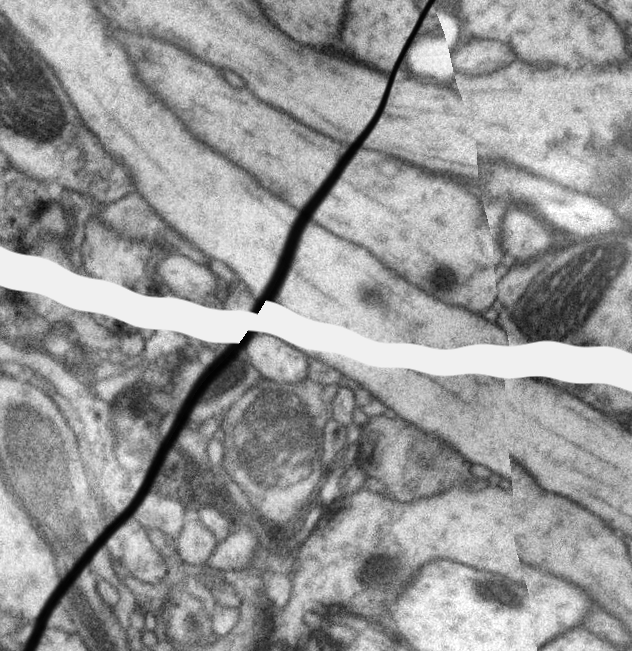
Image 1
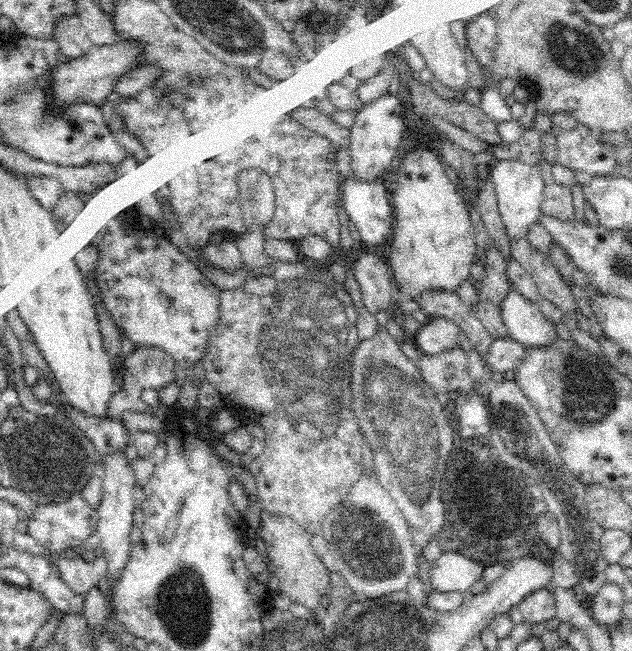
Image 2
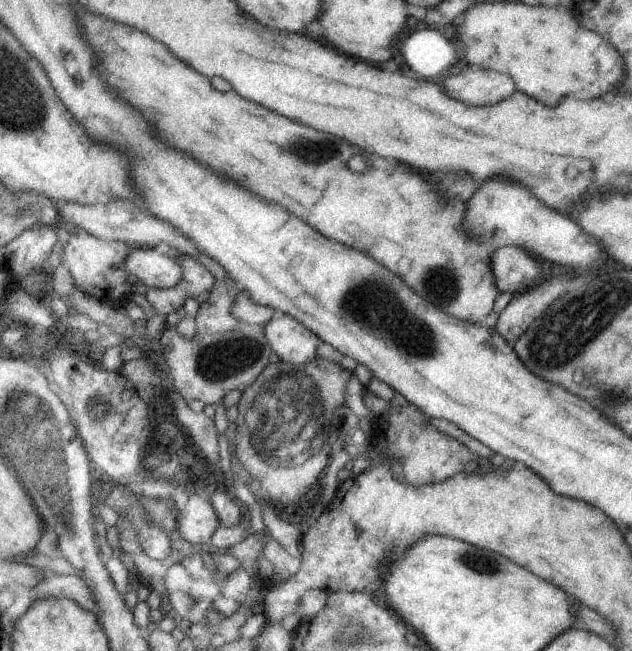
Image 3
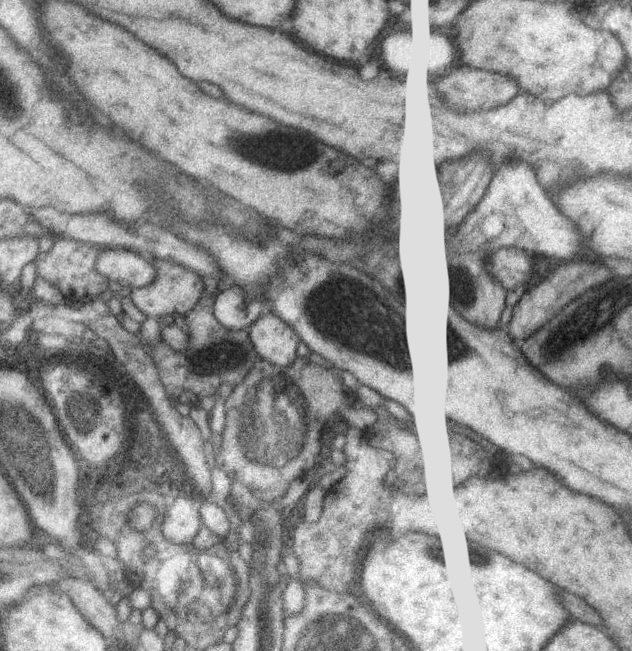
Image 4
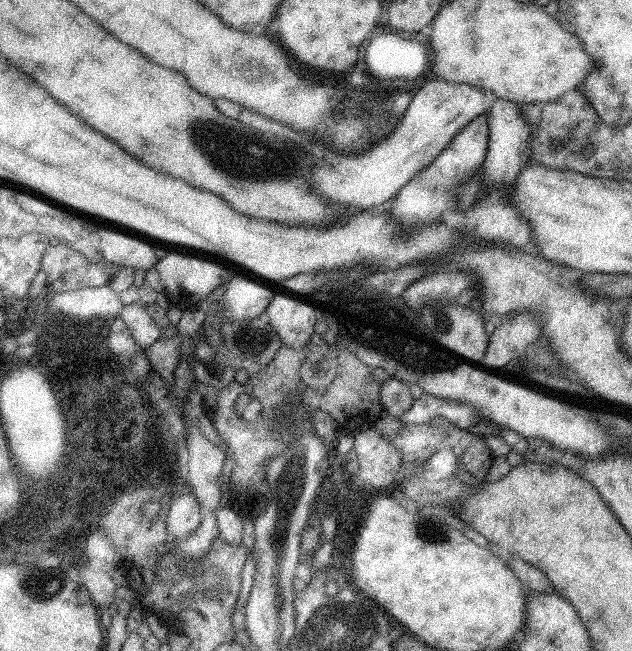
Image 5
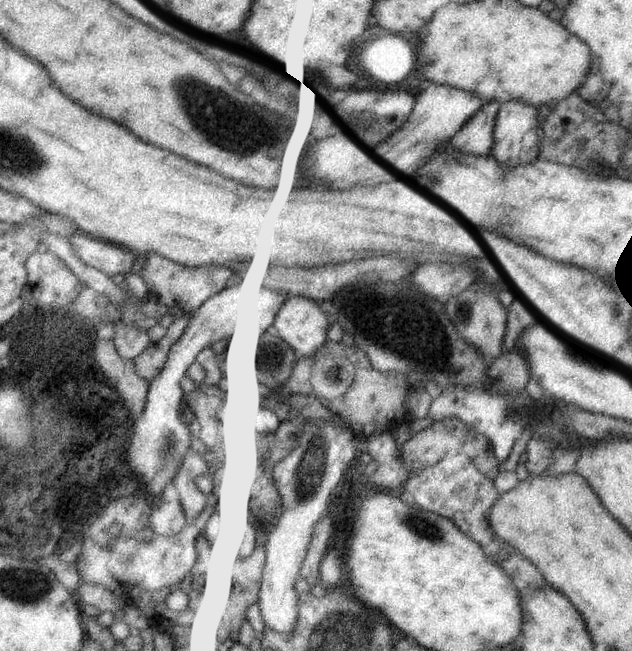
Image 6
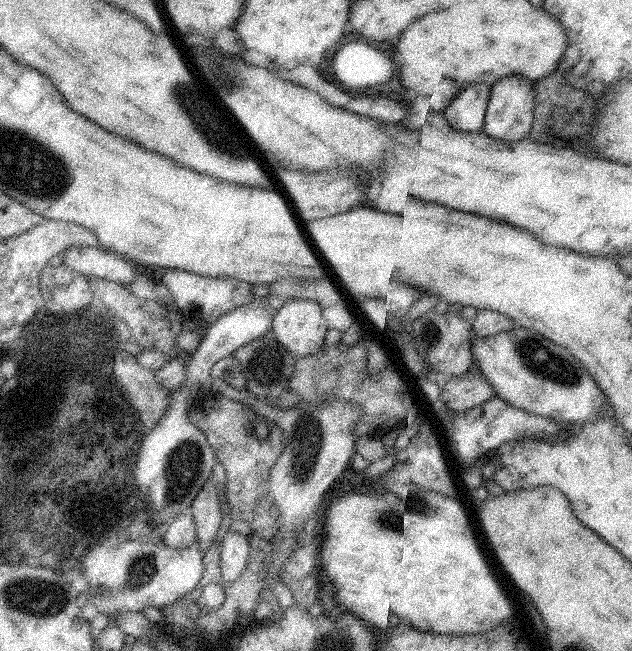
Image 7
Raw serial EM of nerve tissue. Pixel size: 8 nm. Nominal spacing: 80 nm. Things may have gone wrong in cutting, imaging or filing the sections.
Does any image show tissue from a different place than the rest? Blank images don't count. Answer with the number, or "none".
2

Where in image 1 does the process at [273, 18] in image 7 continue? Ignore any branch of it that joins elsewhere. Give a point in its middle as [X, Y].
[385, 27]

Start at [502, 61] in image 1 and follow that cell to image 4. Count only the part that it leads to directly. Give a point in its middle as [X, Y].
[467, 89]

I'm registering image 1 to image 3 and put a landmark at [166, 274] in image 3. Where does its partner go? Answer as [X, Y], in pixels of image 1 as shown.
[185, 281]

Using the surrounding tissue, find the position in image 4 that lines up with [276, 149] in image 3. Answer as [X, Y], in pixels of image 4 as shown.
[259, 150]

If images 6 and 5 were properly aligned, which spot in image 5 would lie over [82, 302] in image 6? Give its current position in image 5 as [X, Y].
[96, 295]

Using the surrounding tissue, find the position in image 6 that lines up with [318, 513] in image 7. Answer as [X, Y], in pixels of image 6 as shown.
[326, 506]

